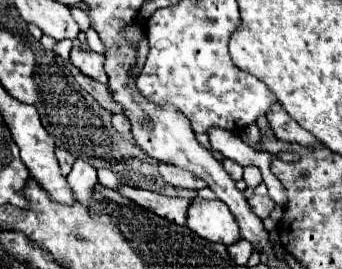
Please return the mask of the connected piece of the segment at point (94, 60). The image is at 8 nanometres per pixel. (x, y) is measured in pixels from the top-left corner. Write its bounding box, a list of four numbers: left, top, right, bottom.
[70,49,108,83]

